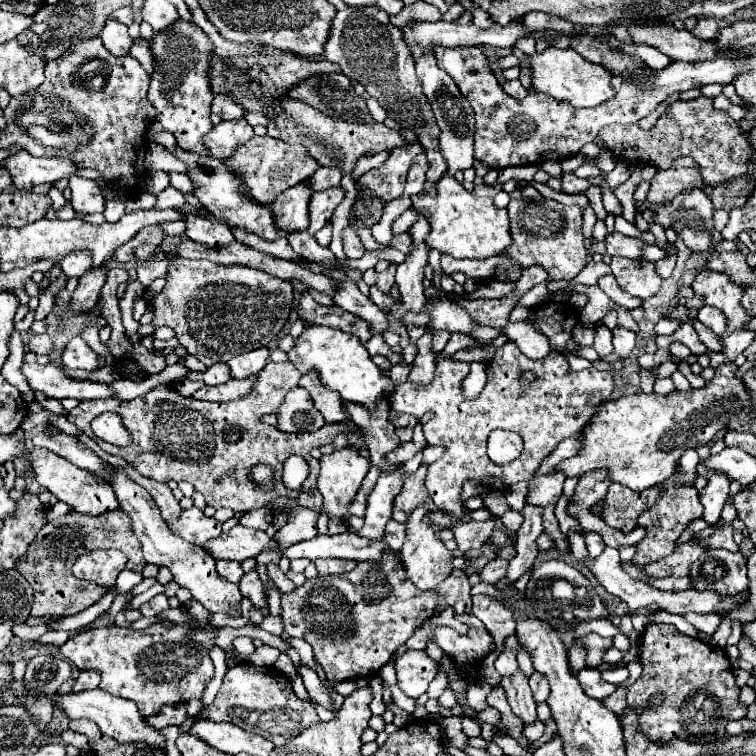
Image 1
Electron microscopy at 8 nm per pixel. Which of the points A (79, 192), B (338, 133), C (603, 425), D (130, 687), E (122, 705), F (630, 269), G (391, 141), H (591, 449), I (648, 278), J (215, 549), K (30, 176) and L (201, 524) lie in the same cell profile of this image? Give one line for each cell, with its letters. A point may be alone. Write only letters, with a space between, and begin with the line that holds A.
A
B G
C H
D
E
F I
J
K
L

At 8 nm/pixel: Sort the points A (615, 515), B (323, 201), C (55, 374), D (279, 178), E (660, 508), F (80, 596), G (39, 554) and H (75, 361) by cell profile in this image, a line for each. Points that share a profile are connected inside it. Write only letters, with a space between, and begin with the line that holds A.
A
B
C
D
E
F G
H

